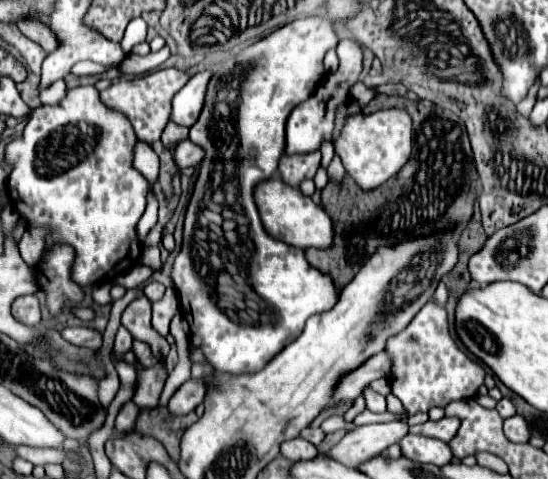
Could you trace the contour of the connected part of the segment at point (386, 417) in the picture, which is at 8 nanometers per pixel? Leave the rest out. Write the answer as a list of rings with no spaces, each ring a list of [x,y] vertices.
[[[365,409],[363,413],[359,413],[357,417],[355,417],[355,425],[367,425],[367,423],[387,423],[387,421],[407,421],[407,415],[405,413],[401,413],[401,415],[397,415],[397,413],[383,413],[383,415],[375,415],[375,413],[371,413],[369,409]]]

